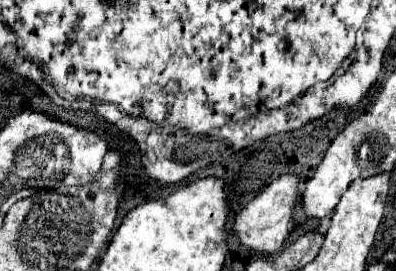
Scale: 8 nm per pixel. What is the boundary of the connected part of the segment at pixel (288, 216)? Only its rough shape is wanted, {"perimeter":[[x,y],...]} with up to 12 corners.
{"perimeter":[[281,175],[235,217],[249,249],[281,251],[299,175]]}

